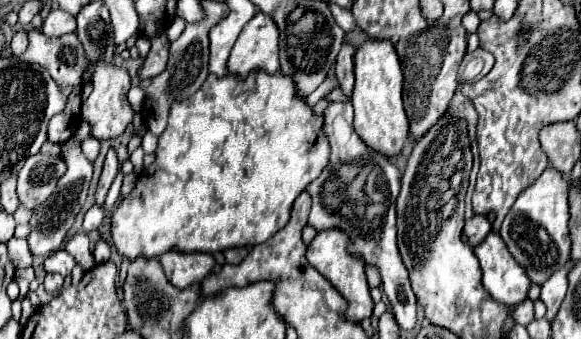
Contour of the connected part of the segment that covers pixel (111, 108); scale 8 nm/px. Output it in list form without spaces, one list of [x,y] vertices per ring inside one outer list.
[[[99,60],[93,70],[93,92],[81,106],[81,116],[93,126],[97,140],[117,138],[129,126],[135,110],[129,106],[127,92],[113,88],[113,64]]]

